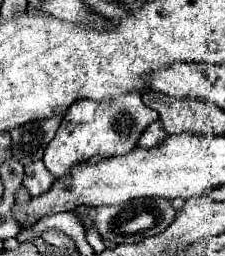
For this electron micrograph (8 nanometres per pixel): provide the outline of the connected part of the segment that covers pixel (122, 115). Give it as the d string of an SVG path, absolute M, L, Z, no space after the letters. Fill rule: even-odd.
M127 92L113 102L95 102L95 100L77 100L61 120L61 126L55 138L49 142L43 164L53 174L53 178L63 178L71 172L75 164L85 162L93 156L113 158L123 156L137 148L137 140L143 134L145 126L157 120L155 110L143 104L139 92Z

